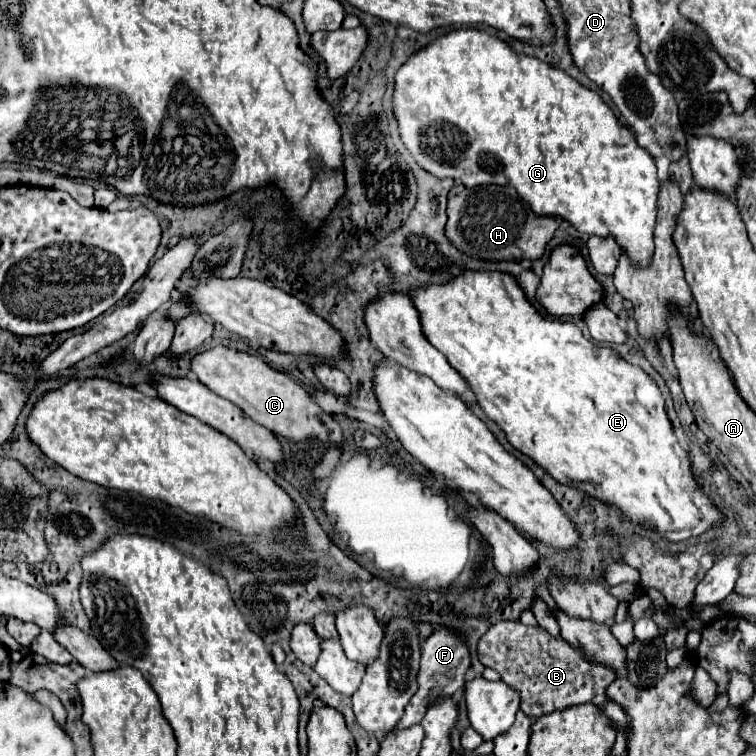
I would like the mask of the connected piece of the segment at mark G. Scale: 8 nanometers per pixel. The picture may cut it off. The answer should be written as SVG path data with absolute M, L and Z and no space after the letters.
M467 27L467 29L453 29L437 39L433 39L429 45L421 47L409 59L397 69L395 73L395 89L393 89L393 113L399 125L399 135L407 151L415 157L419 167L423 167L427 173L435 175L437 179L451 177L455 183L461 183L465 187L477 187L477 185L511 185L529 205L535 213L543 217L563 217L569 221L577 231L589 233L589 235L599 235L607 237L609 233L615 237L615 241L621 245L623 251L637 263L637 265L647 265L651 261L653 253L653 229L655 229L655 215L657 215L657 193L659 193L659 179L657 179L657 169L653 157L639 147L635 141L635 135L623 127L615 113L607 107L607 103L601 101L601 97L579 85L573 77L563 73L557 67L551 67L545 61L539 61L529 55L517 55L501 37L489 35L483 29Z

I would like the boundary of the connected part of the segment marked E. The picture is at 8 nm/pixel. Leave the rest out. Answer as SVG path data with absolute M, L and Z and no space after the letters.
M465 269L459 277L453 277L451 281L447 281L443 285L427 283L427 285L421 285L421 287L411 289L409 295L411 295L411 299L407 295L401 295L401 293L379 293L379 297L375 297L375 301L369 301L367 303L367 309L365 309L365 325L367 325L369 337L371 337L371 347L377 349L377 351L381 351L385 357L391 357L391 359L399 361L407 369L431 377L439 387L443 387L445 391L451 391L455 395L461 395L461 391L467 391L467 385L469 385L469 389L473 391L473 395L477 399L477 405L483 409L483 413L489 419L493 419L505 431L507 441L517 451L521 451L523 455L531 457L537 465L541 465L553 479L557 479L561 483L565 483L565 479L573 479L573 481L579 481L579 483L591 483L593 489L595 489L591 493L593 497L597 497L597 499L613 505L621 513L629 515L633 521L641 521L641 523L649 521L669 541L685 541L689 537L697 537L703 531L707 531L715 521L719 521L719 519L725 517L711 503L711 499L701 493L699 485L695 483L695 479L691 475L691 469L689 469L691 465L689 465L689 459L687 459L687 451L679 445L679 441L677 441L677 437L675 437L675 433L671 429L671 421L669 421L669 417L665 413L663 397L661 397L661 391L655 385L655 381L641 367L635 367L635 365L623 361L611 347L601 347L601 345L595 345L593 341L585 339L583 333L581 333L581 329L577 325L573 325L569 321L545 319L527 301L521 285L515 281L515 277L511 277L511 273L499 273L499 271L489 271L489 269L479 269L479 271Z

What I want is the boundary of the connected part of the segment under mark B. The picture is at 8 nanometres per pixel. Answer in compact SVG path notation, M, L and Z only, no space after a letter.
M499 621L479 641L479 661L501 673L501 679L521 693L521 711L529 717L541 717L557 709L595 703L605 705L605 689L617 677L603 665L591 665L587 657L575 653L561 637L547 637L543 627L523 625L521 621Z

